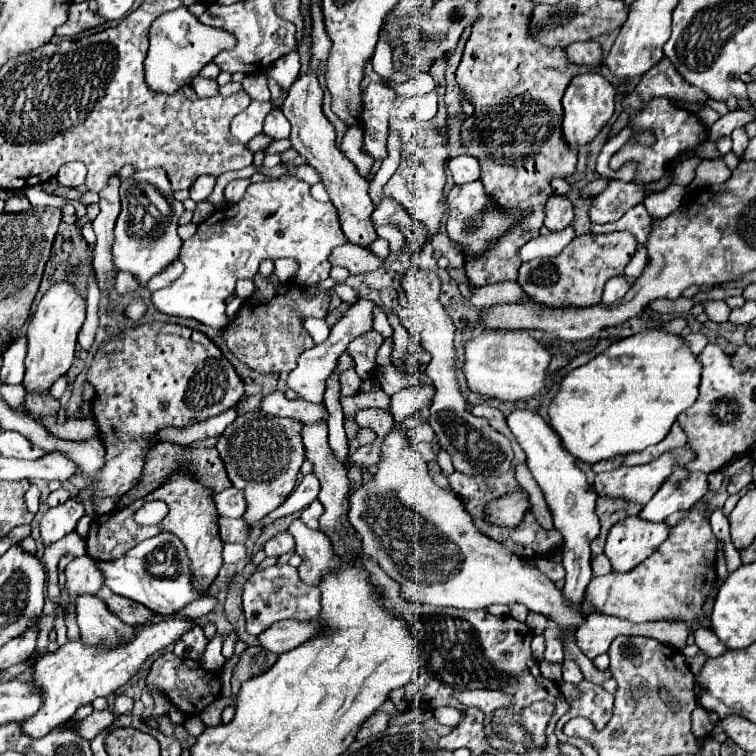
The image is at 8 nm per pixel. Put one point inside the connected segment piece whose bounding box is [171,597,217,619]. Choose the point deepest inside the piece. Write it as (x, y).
(200, 607)

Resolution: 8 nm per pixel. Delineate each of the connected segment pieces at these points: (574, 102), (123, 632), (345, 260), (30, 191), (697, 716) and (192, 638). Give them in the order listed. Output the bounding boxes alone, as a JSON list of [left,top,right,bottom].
[[562,73,614,145],[74,595,130,645],[330,243,384,275],[25,185,68,208],[692,707,714,737],[174,627,208,661]]

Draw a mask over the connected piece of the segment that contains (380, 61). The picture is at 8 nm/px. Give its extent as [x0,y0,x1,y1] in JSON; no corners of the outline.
[371,27,408,84]

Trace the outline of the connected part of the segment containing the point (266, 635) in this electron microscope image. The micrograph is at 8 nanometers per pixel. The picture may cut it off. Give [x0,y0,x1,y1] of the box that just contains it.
[258,619,318,655]

